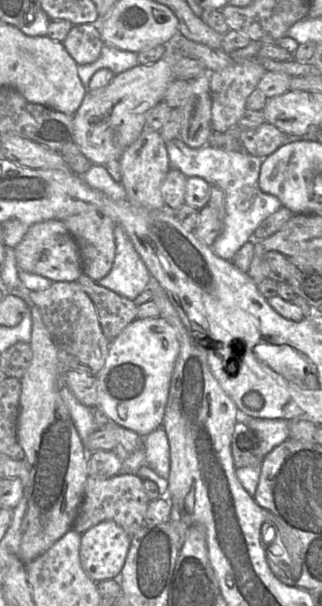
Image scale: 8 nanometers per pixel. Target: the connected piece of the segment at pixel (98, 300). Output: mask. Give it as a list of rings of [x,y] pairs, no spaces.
[[[82,274],[76,282],[92,300],[103,334],[112,342],[121,331],[137,319],[137,305]]]

